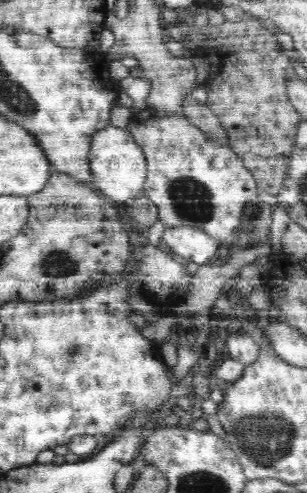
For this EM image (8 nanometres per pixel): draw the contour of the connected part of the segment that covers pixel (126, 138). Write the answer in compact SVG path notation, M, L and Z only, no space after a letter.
M107 125L93 133L89 147L92 187L114 202L125 202L129 197L141 195L146 180L147 160L139 144L133 139L128 128Z

